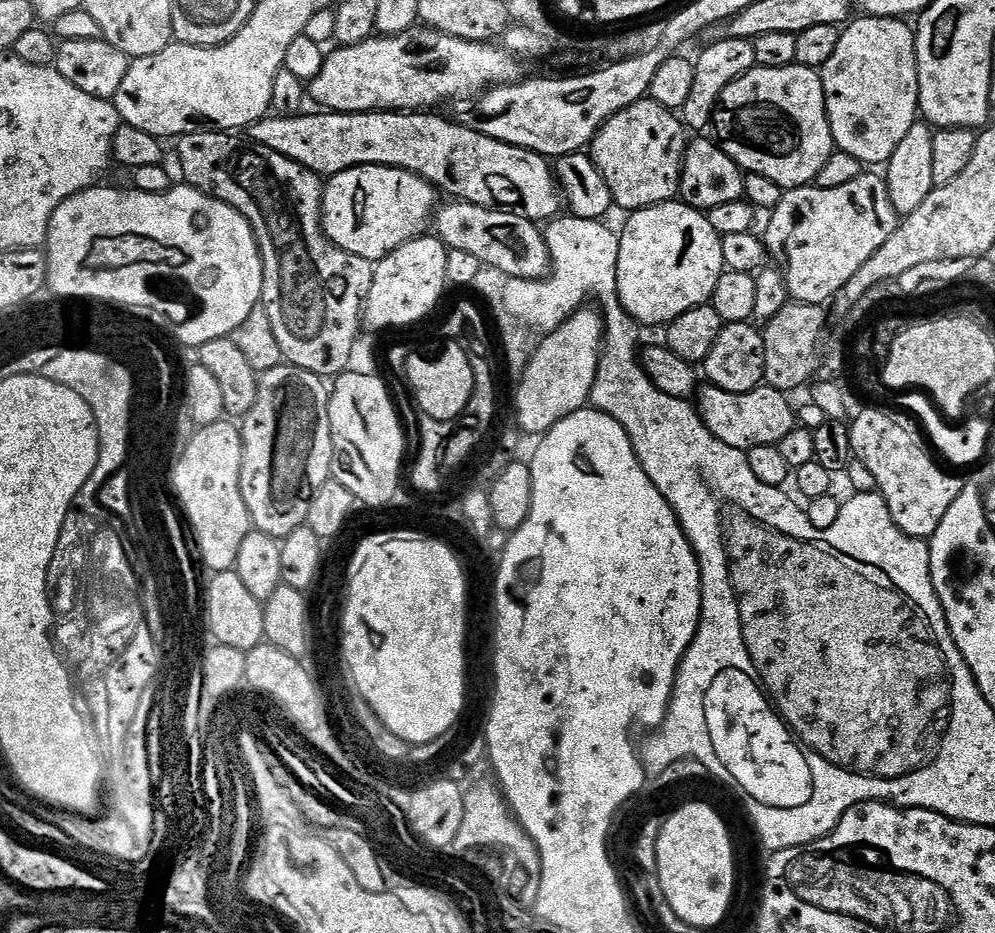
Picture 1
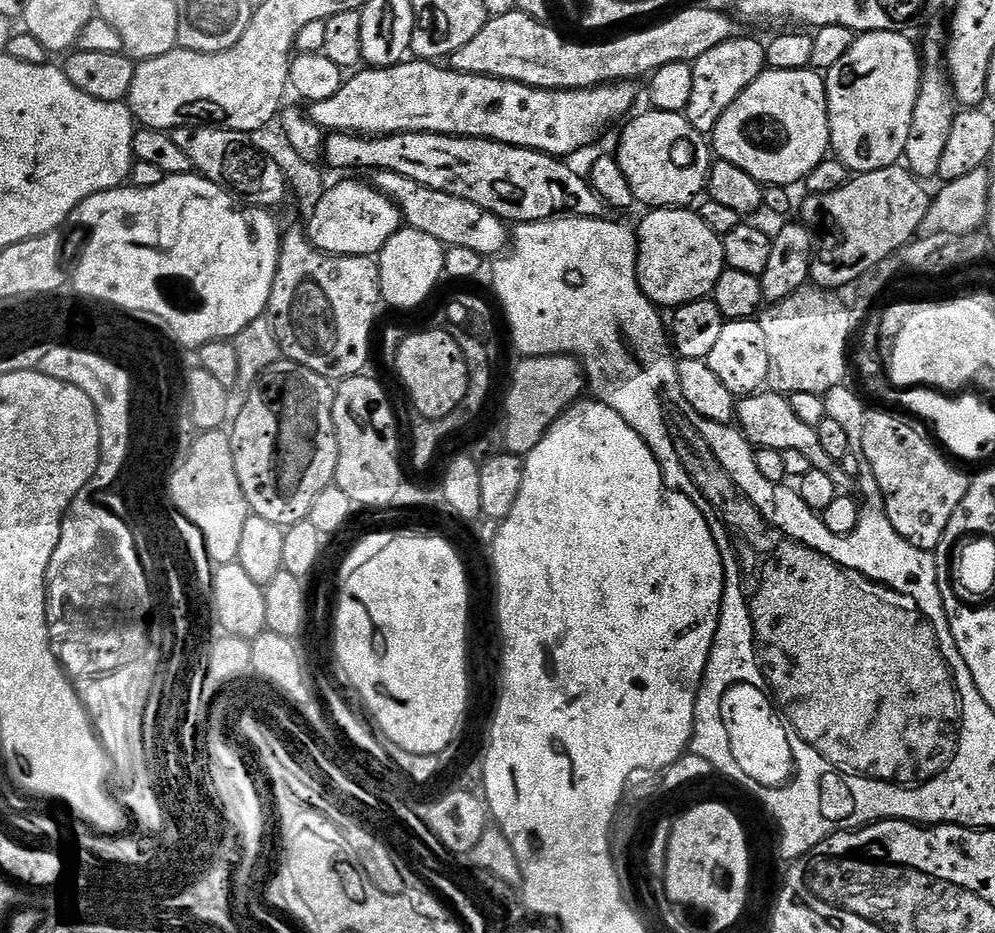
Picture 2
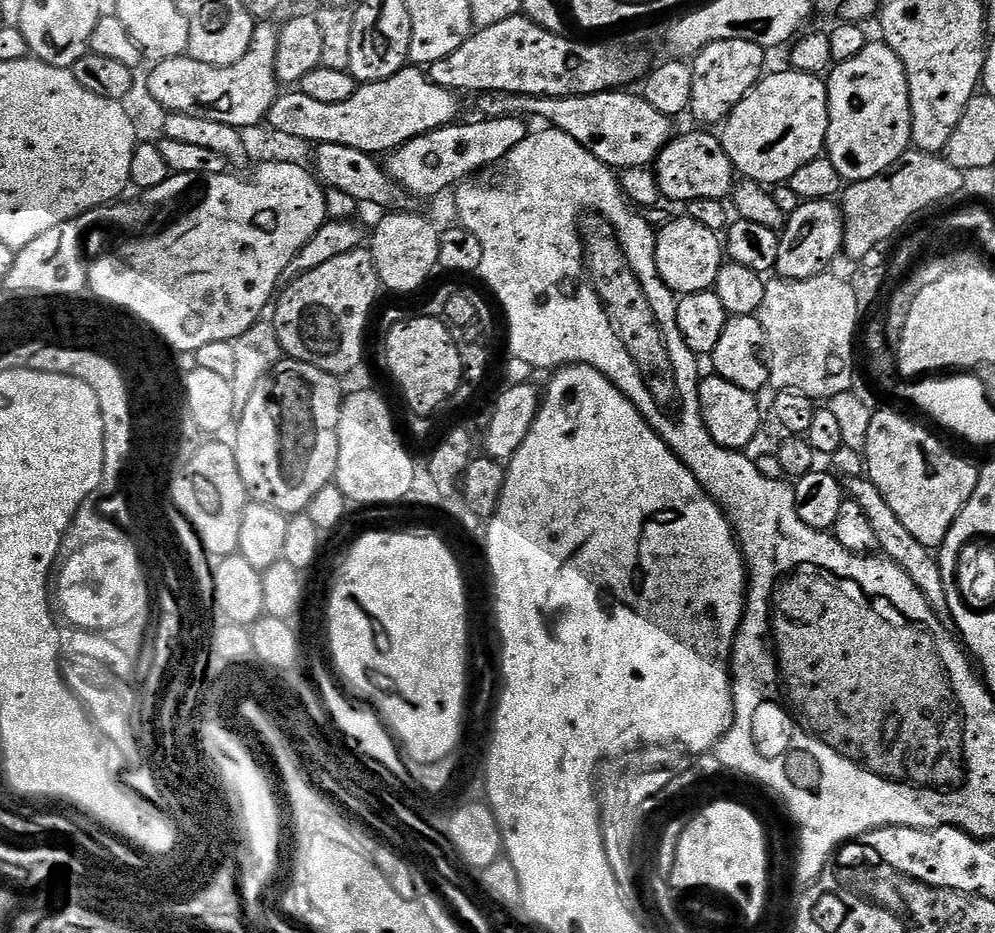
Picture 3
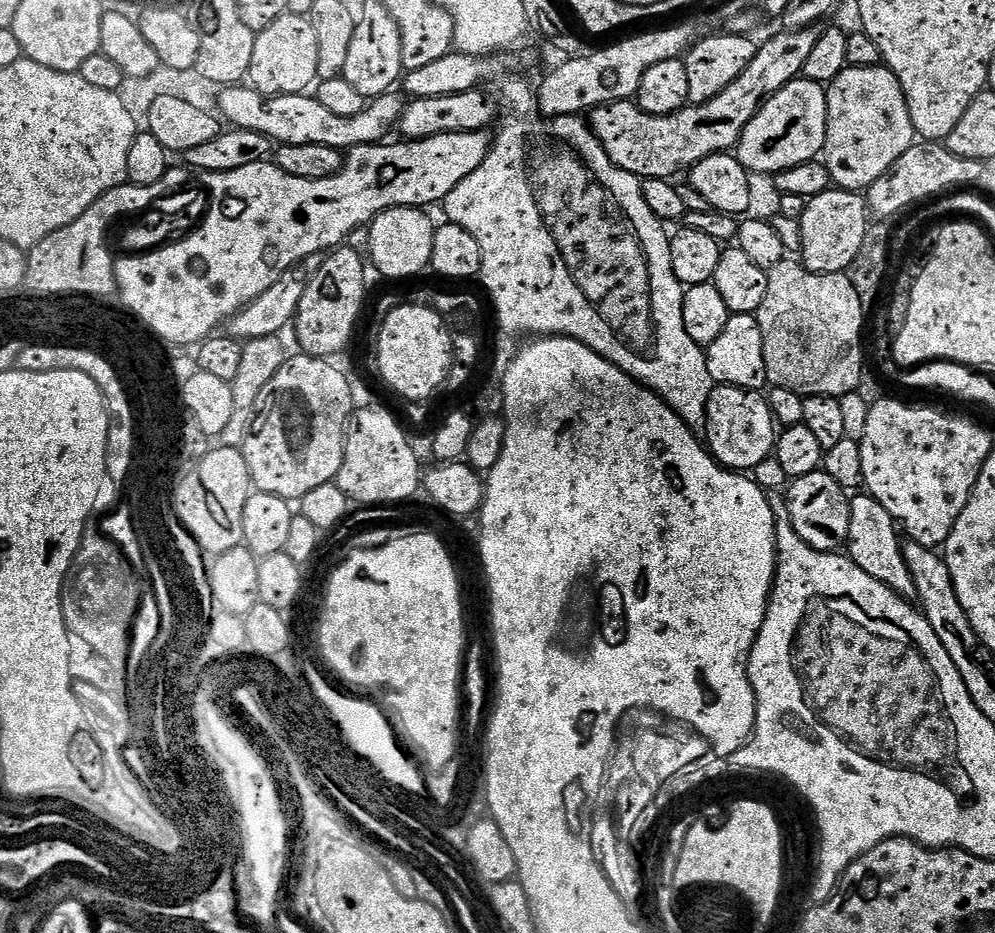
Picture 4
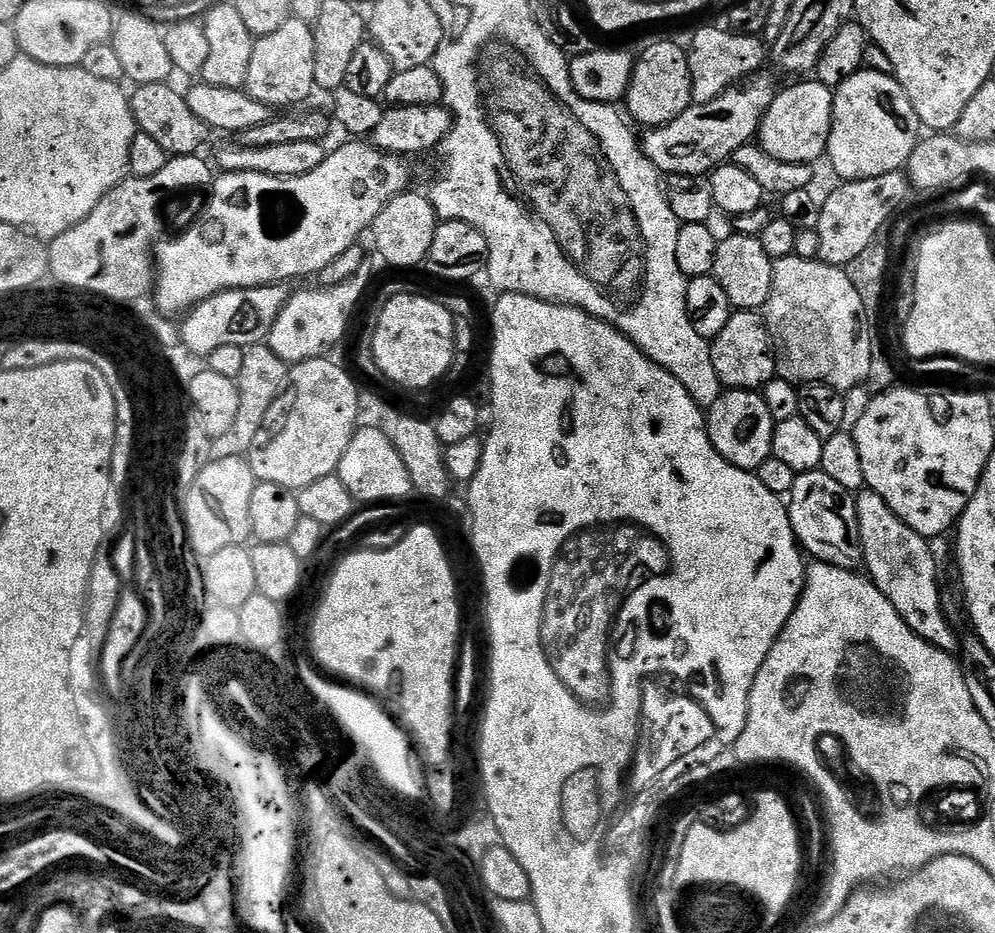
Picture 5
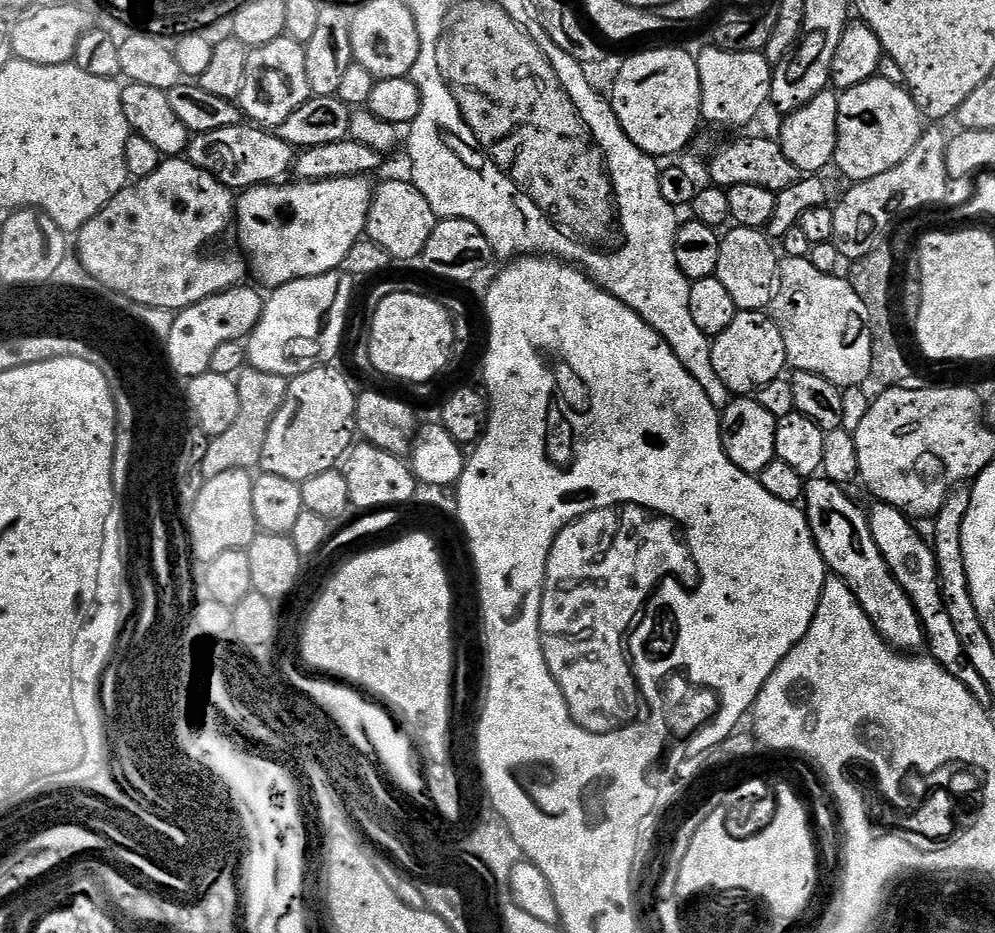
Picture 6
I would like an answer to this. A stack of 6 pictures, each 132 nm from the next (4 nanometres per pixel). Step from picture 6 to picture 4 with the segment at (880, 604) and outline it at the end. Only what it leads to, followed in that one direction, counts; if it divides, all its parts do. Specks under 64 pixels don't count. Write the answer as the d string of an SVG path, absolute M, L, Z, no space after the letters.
M823 470L795 477L786 492L788 517L802 542L819 552L839 553L847 545L850 534L849 493Z

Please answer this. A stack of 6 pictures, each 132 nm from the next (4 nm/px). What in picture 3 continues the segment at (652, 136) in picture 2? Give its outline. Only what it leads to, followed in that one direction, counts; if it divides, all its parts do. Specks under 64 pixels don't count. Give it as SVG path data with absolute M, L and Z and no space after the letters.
M708 130L696 131L700 132L673 135L654 161L656 182L665 201L687 202L698 198L727 201L734 191L734 169L726 150L720 145L719 135L711 136Z

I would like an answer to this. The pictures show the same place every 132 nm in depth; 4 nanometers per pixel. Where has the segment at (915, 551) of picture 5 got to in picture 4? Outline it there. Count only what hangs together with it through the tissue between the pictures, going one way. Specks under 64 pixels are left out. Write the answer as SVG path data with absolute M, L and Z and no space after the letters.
M864 492L856 495L849 499L850 534L846 545L849 559L852 559L860 569L866 571L866 574L870 574L876 581L895 590L897 595L907 600L915 599L916 587L913 575L906 566L902 538L895 520L889 511L872 496Z

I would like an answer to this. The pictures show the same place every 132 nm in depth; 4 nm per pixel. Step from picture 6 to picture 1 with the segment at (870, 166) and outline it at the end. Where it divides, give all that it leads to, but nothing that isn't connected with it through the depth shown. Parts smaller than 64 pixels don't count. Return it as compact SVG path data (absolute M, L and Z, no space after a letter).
M861 15L859 18L853 19L841 31L838 47L835 48L834 54L830 54L830 62L826 62L824 67L819 69L820 81L824 87L824 97L826 98L826 114L830 122L830 130L834 134L834 142L839 151L851 154L854 158L860 160L861 165L880 164L887 165L888 159L894 154L894 150L898 150L898 142L902 142L902 138L906 138L906 134L910 134L910 126L914 126L918 122L918 113L920 111L920 99L918 98L918 66L916 65L916 34L911 23L905 22L903 19L894 16L870 16Z

